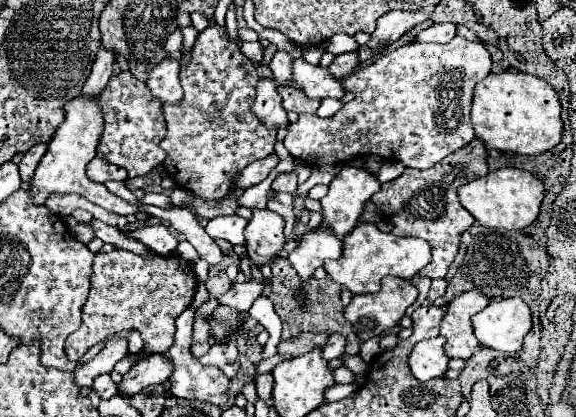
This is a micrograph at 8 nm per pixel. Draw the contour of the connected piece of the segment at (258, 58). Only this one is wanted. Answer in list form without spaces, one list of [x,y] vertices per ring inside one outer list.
[[[241,42],[239,44],[239,48],[241,48],[241,52],[249,58],[249,60],[253,60],[253,62],[263,62],[263,46],[259,44],[259,42]]]

